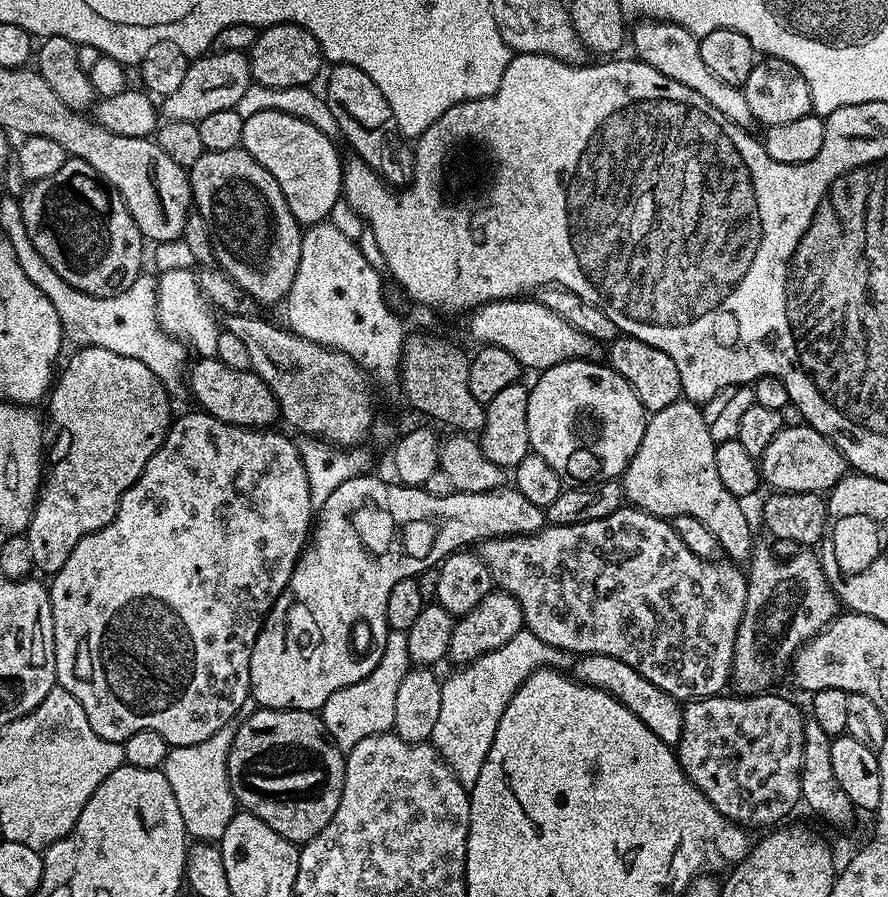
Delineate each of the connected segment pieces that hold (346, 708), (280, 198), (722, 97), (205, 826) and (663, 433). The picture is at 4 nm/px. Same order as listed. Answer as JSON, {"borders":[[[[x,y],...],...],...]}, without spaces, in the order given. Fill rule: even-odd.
{"borders":[[[[389,631],[386,650],[378,666],[374,666],[374,670],[370,670],[370,674],[366,674],[362,682],[354,682],[354,686],[342,686],[342,690],[334,690],[334,694],[326,698],[322,709],[322,719],[324,728],[337,748],[347,750],[358,746],[362,738],[370,738],[370,734],[393,731],[394,705],[398,698],[398,686],[402,686],[402,678],[406,678],[408,669],[411,667],[413,663],[410,658],[408,633]]],[[[242,147],[230,150],[204,151],[202,158],[194,162],[188,172],[192,184],[192,203],[195,211],[203,218],[212,236],[212,249],[216,255],[215,263],[227,274],[236,287],[250,294],[257,305],[278,305],[287,297],[291,283],[298,272],[299,255],[302,254],[302,225],[290,214],[282,186],[274,182],[274,174],[266,170],[251,154]]],[[[644,18],[637,24],[640,25],[633,32],[631,29],[630,32],[630,48],[632,44],[633,50],[636,51],[633,52],[635,59],[640,60],[643,64],[654,66],[654,70],[666,74],[666,78],[674,78],[674,82],[682,82],[682,86],[694,90],[694,94],[702,94],[702,98],[706,98],[706,102],[710,102],[710,106],[714,106],[714,110],[726,114],[726,118],[733,120],[740,128],[748,130],[753,127],[754,121],[750,114],[750,105],[746,102],[743,88],[735,88],[722,82],[722,78],[718,78],[718,74],[712,73],[706,67],[706,62],[702,62],[698,37],[690,34],[690,30],[665,20]]],[[[229,726],[206,738],[206,742],[169,747],[164,759],[162,770],[166,774],[166,782],[170,782],[170,790],[174,790],[174,798],[178,802],[178,810],[182,810],[189,837],[197,841],[219,842],[222,834],[226,834],[226,826],[230,826],[230,818],[234,818],[238,811],[228,777],[230,746],[235,737],[236,728]]],[[[683,398],[666,406],[666,410],[651,413],[642,434],[642,446],[622,477],[624,499],[631,507],[655,516],[671,518],[690,514],[690,518],[698,518],[718,538],[721,553],[740,566],[752,559],[752,524],[740,505],[741,497],[730,494],[718,479],[714,466],[717,444],[711,440],[708,426],[701,405]]]]}

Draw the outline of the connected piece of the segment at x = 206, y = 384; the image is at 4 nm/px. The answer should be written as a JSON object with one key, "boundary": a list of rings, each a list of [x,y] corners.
{"boundary":[[[197,359],[197,364],[191,365],[186,376],[186,384],[190,389],[190,396],[197,400],[199,407],[203,411],[210,413],[214,418],[218,418],[227,424],[237,424],[243,428],[267,429],[280,416],[280,406],[270,386],[262,382],[262,378],[257,372],[239,372],[230,370],[221,360],[217,359]]]}

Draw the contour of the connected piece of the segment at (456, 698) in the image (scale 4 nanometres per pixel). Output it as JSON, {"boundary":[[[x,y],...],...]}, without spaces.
{"boundary":[[[525,630],[514,634],[506,646],[498,646],[498,650],[490,650],[490,654],[482,654],[472,663],[463,665],[449,680],[441,683],[442,706],[430,743],[440,751],[440,757],[448,763],[462,787],[470,790],[474,782],[478,782],[482,762],[486,762],[486,754],[490,754],[490,746],[494,742],[498,722],[502,722],[502,714],[510,698],[514,698],[526,678],[540,668],[564,666],[560,664],[568,666],[573,660],[573,653],[550,646],[550,642],[542,642],[538,634]]]}

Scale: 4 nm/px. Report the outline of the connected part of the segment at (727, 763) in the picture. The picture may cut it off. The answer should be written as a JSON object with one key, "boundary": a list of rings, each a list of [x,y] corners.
{"boundary":[[[774,693],[734,698],[728,697],[728,694],[717,694],[687,701],[683,705],[682,738],[676,745],[683,772],[727,820],[750,830],[781,823],[781,819],[796,804],[801,803],[802,746],[806,718],[794,703]]]}

